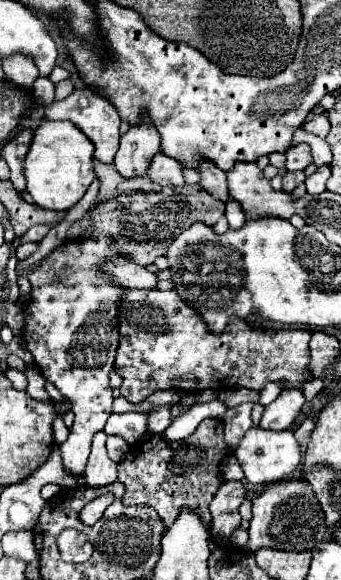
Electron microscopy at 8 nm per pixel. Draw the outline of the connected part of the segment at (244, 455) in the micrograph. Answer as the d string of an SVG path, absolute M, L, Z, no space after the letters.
M253 426L241 438L241 442L239 442L239 446L235 448L233 454L243 468L245 480L251 482L251 484L269 484L269 482L285 480L285 478L293 476L293 472L301 464L301 446L295 440L291 430L273 432L273 430L263 430L259 426Z

